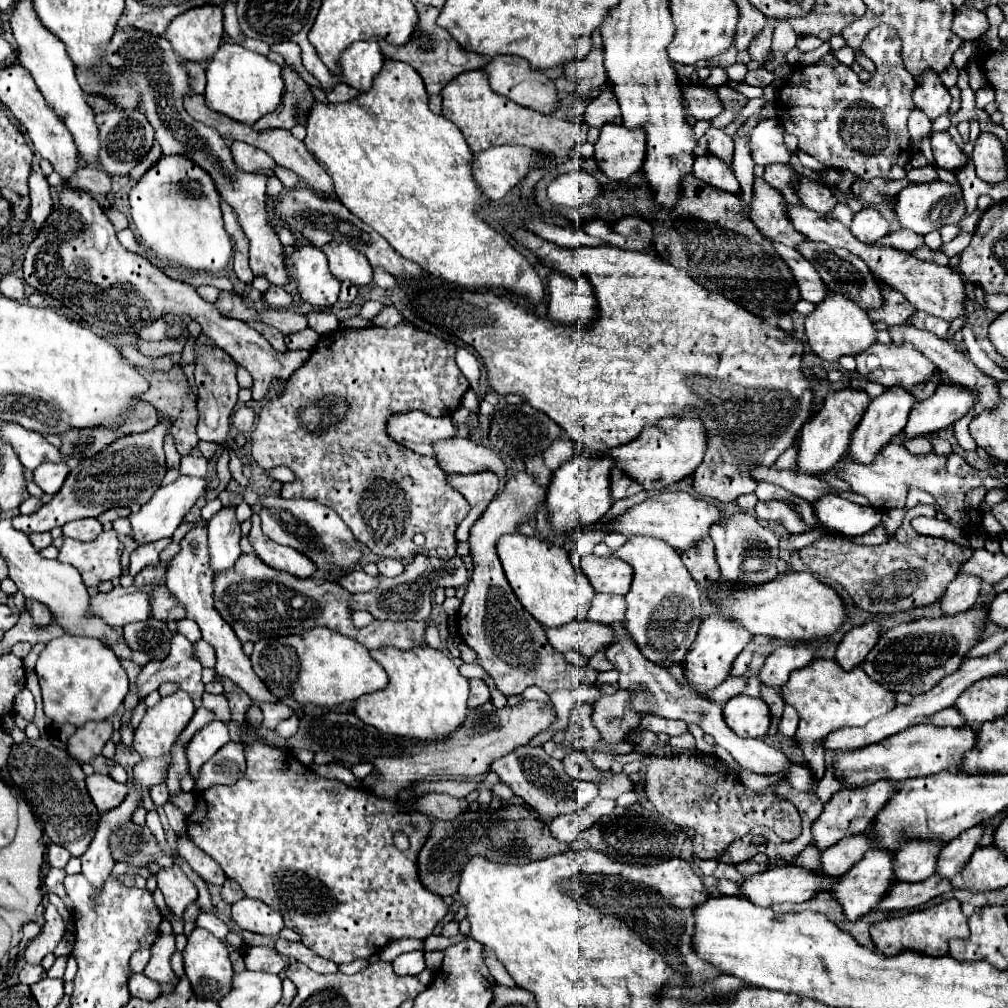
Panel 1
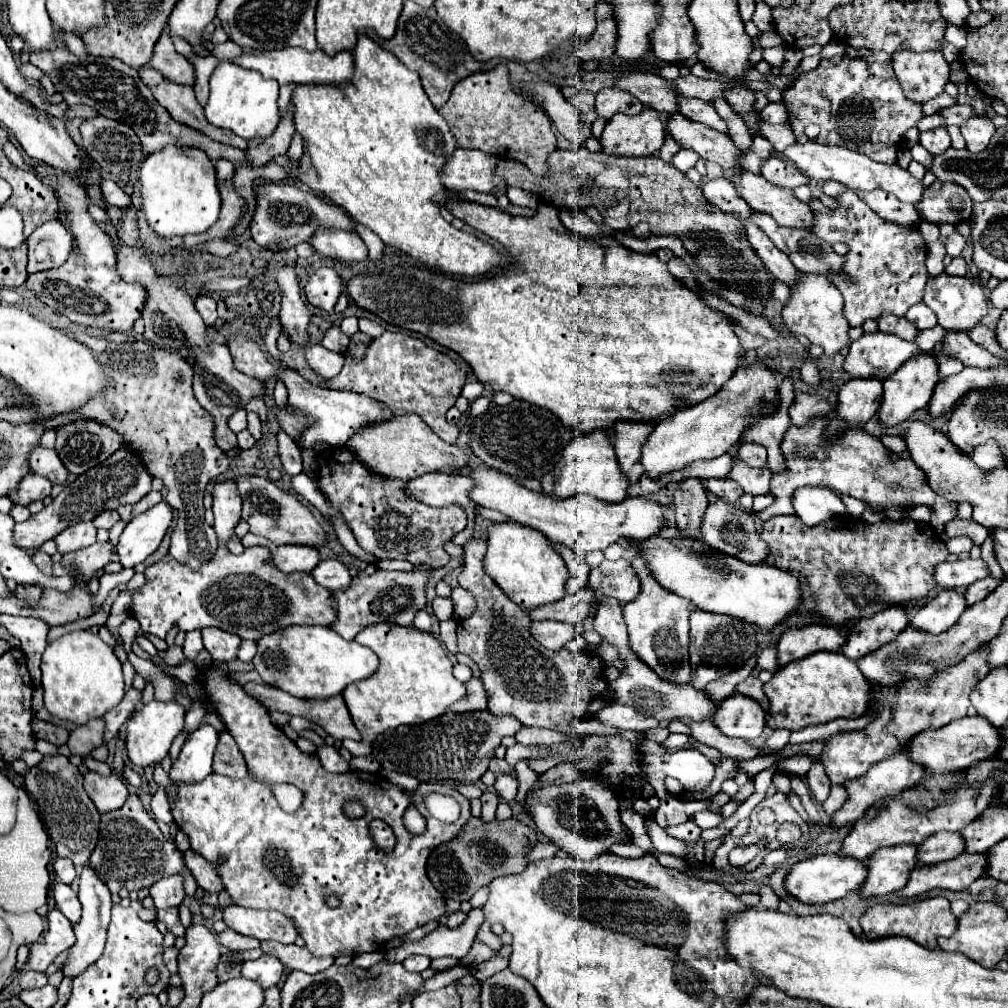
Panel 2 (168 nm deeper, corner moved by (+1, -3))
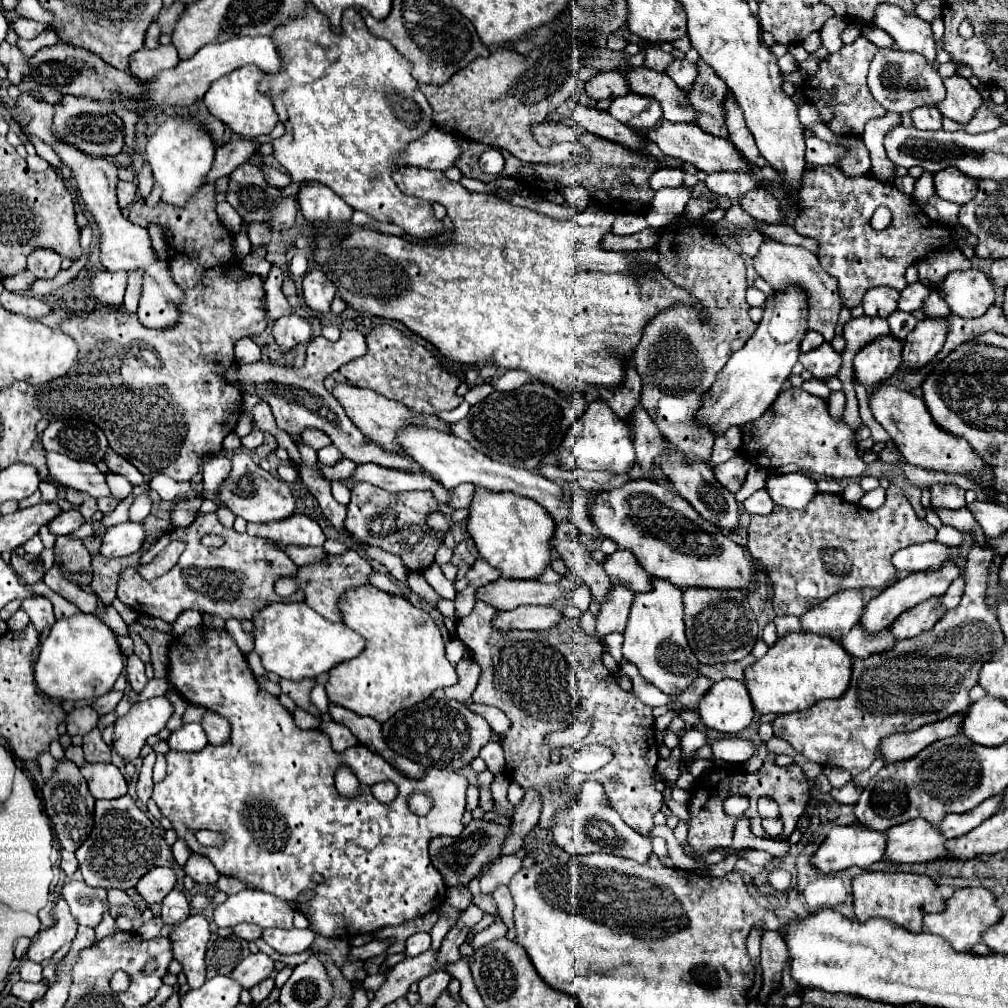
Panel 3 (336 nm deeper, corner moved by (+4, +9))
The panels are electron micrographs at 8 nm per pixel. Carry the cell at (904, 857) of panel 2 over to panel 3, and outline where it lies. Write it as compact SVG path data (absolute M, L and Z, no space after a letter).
M913 819L887 829L885 859L895 863L927 863L947 857L947 837L925 819Z

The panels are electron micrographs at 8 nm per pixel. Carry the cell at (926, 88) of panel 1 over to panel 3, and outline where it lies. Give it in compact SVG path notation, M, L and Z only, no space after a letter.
M893 3L877 5L873 21L895 39L897 49L923 53L931 65L935 63L935 41L927 21L913 13L903 13L903 9Z

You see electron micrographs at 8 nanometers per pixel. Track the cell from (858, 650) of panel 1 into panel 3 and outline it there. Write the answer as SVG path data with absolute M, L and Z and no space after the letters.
M945 561L937 571L935 569L929 569L929 571L921 571L921 573L909 573L905 579L895 581L881 595L873 597L865 605L865 611L863 611L863 617L861 617L861 625L869 633L879 633L879 631L887 629L903 611L907 611L907 609L911 609L911 607L927 601L927 599L941 597L959 575L961 575L961 567L955 561Z

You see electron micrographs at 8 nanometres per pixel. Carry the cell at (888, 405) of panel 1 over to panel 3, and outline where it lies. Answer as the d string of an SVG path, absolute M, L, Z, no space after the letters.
M923 319L915 329L905 337L903 345L903 363L911 369L923 367L929 363L943 347L949 331L949 319Z

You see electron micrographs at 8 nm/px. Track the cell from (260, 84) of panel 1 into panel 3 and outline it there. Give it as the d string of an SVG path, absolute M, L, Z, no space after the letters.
M255 65L239 67L231 73L223 75L221 79L213 81L209 91L205 93L203 103L207 105L207 109L213 117L223 121L233 133L237 133L241 137L259 137L259 135L271 133L279 119L275 117L275 111L271 107L271 99L257 91L257 85L263 77L265 77L265 73L259 71Z

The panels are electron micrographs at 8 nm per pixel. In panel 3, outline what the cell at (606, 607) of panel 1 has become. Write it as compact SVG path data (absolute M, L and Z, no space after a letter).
M497 579L497 583L489 583L485 587L479 587L475 593L475 599L485 601L487 605L491 605L495 611L511 611L519 605L553 605L557 601L563 599L563 589L559 585L545 585L539 583L535 579Z

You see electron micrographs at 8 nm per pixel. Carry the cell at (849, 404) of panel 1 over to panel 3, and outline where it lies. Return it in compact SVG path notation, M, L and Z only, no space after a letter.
M885 335L871 341L853 359L857 379L865 387L887 381L901 365L901 351L903 343L895 335Z

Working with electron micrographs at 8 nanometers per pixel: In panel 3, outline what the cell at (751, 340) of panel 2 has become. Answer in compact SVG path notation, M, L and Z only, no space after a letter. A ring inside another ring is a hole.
M681 215L673 225L659 229L657 237L659 237L659 241L657 241L659 261L655 267L669 281L673 281L677 287L681 287L683 291L693 295L701 307L697 307L695 303L675 303L669 309L665 309L661 315L653 317L647 323L647 327L643 329L641 341L637 343L637 347L633 351L635 369L643 381L641 405L645 407L649 417L657 423L663 437L669 443L673 443L677 449L681 449L689 457L689 461L693 461L693 459L709 461L715 437L711 435L711 431L705 425L701 425L697 421L697 411L701 409L703 395L715 383L717 373L723 369L723 365L729 361L729 357L747 343L747 339L757 329L757 325L747 315L749 303L745 299L745 293L747 293L745 261L739 253L729 251L725 245L717 243L719 233L711 223L707 223L705 217L691 221L691 217ZM699 311L705 311L707 319L701 319Z

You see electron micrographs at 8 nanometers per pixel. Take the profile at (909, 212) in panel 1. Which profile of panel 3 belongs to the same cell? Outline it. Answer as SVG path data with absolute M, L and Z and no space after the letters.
M943 169L935 173L935 191L941 199L965 205L971 201L977 193L979 181L973 177L967 177L965 173L959 173L959 169Z

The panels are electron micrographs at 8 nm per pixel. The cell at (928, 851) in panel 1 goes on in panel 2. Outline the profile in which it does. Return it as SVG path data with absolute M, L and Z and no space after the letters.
M938 831L918 845L916 861L920 865L934 865L934 863L950 861L960 853L962 853L962 837L958 837L958 833Z

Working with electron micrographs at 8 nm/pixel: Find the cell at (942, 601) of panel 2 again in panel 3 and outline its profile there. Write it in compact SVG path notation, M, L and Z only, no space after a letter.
M937 599L925 601L923 605L917 605L905 613L901 613L889 625L889 631L897 641L911 639L911 637L917 637L919 633L931 629L931 625L935 625L935 621L939 621L941 615L943 615L943 609L939 609Z

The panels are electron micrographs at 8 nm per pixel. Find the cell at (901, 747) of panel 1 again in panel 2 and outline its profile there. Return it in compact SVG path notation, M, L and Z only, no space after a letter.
M962 717L946 727L926 729L914 735L906 745L906 751L910 761L926 767L932 773L956 773L968 769L978 761L994 757L998 745L1000 745L1000 731L994 725L990 725L982 717Z

